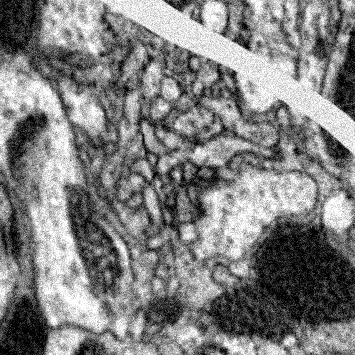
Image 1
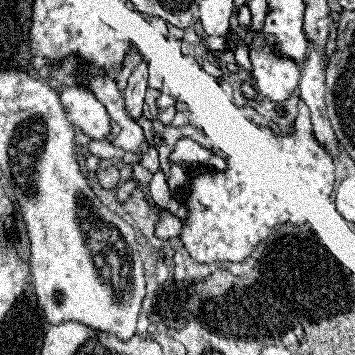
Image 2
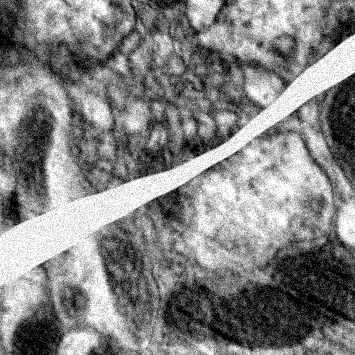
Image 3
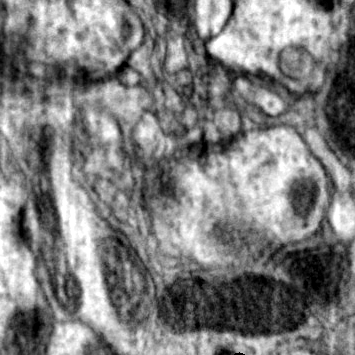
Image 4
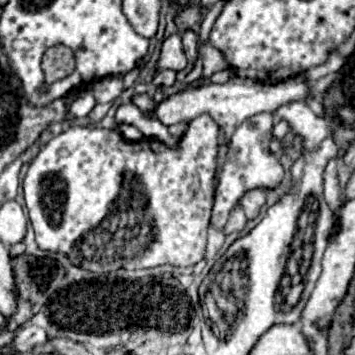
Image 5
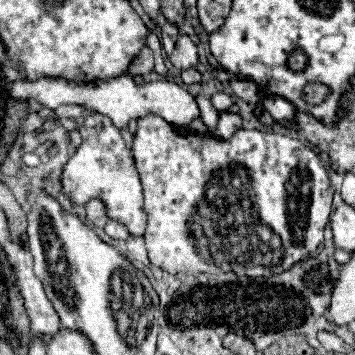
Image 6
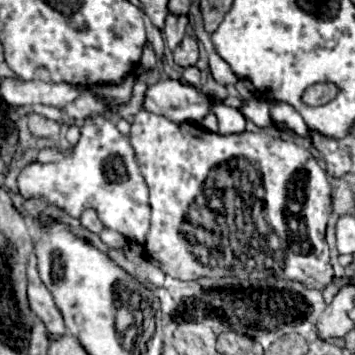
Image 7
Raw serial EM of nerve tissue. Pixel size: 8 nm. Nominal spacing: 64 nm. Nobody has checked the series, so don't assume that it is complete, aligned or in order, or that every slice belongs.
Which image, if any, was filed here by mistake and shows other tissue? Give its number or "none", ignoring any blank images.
none

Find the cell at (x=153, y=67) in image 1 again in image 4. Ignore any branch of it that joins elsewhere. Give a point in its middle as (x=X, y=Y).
(x=176, y=59)

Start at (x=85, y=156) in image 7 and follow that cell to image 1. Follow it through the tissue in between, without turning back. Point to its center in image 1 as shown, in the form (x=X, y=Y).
(x=81, y=102)

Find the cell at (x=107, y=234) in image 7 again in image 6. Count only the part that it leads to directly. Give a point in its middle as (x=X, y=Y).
(x=114, y=230)

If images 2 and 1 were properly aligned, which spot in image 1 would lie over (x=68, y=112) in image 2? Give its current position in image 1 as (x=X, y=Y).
(x=69, y=115)

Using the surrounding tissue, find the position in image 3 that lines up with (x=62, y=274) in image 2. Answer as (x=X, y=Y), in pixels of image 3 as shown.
(x=78, y=279)

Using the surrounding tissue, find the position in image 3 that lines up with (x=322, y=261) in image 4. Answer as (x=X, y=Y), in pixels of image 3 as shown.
(x=330, y=274)

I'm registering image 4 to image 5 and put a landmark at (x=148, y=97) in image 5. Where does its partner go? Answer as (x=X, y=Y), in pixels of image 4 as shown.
(x=206, y=97)

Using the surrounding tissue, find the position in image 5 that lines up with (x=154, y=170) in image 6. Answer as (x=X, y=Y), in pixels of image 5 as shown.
(x=200, y=170)

